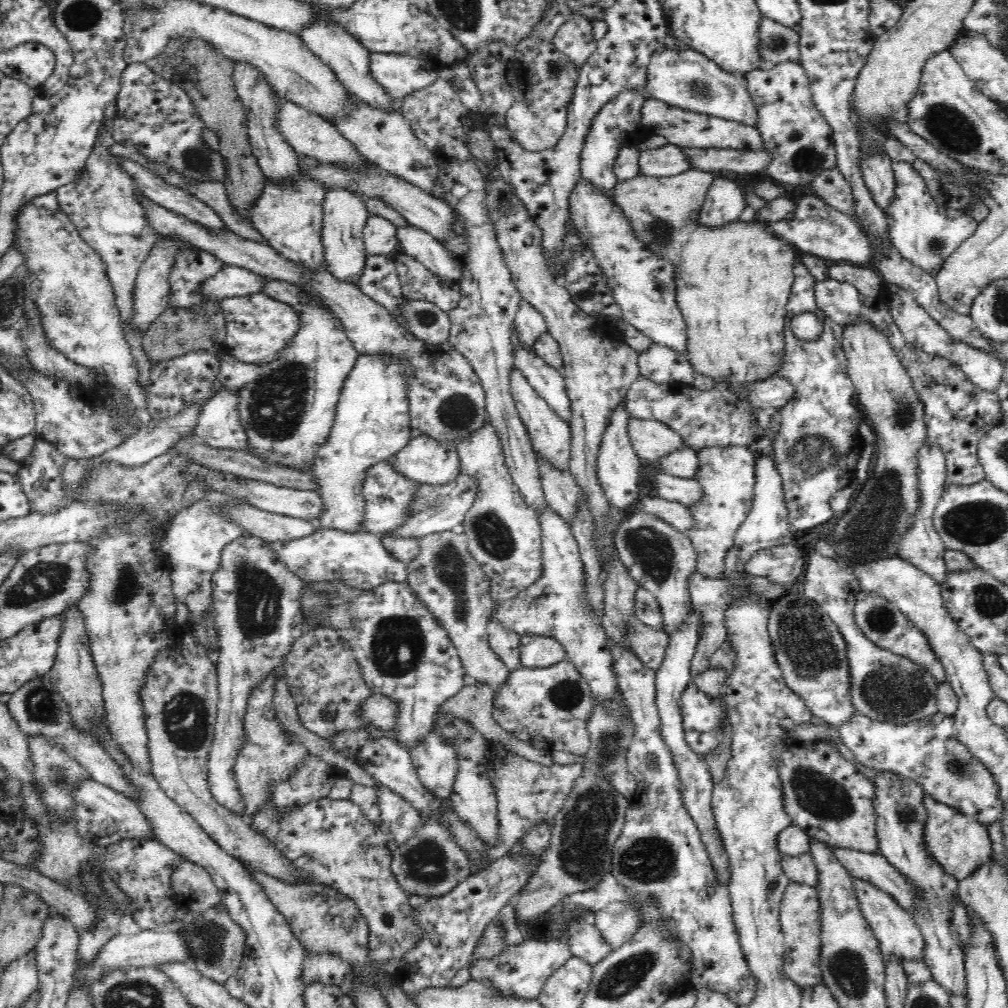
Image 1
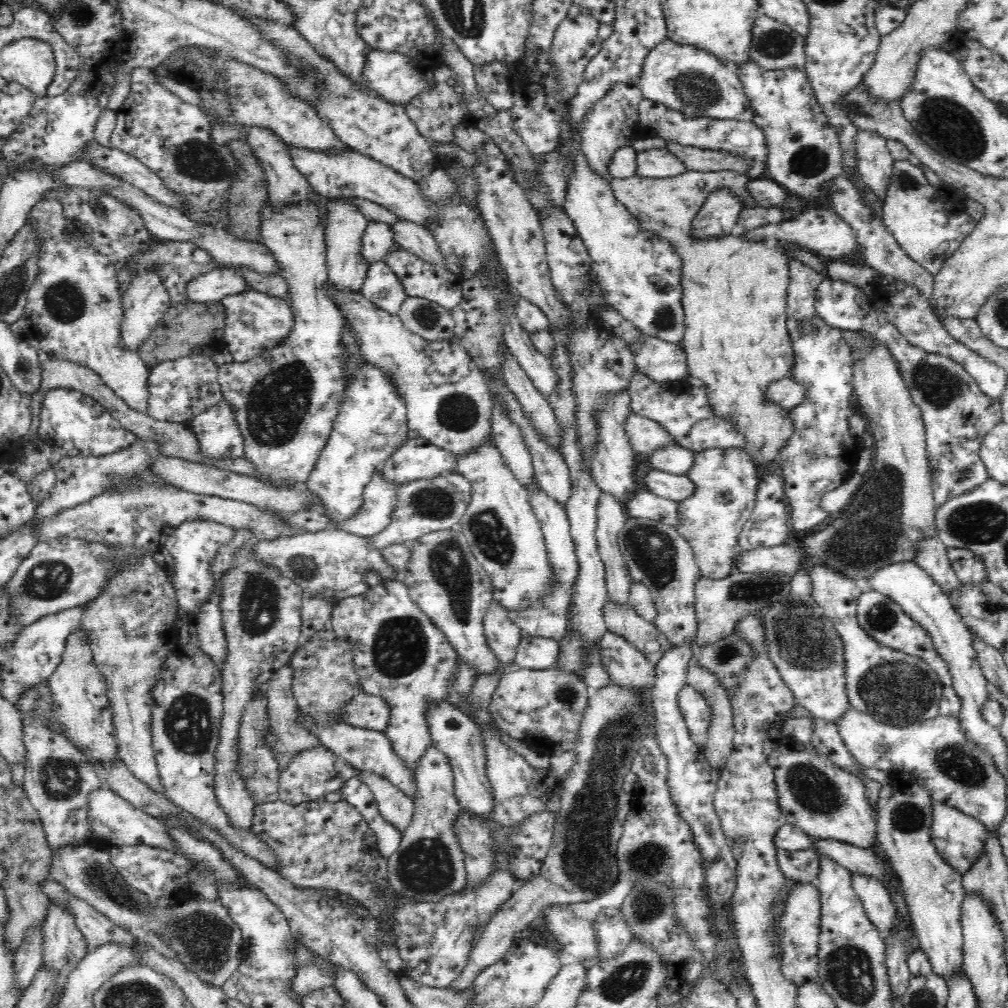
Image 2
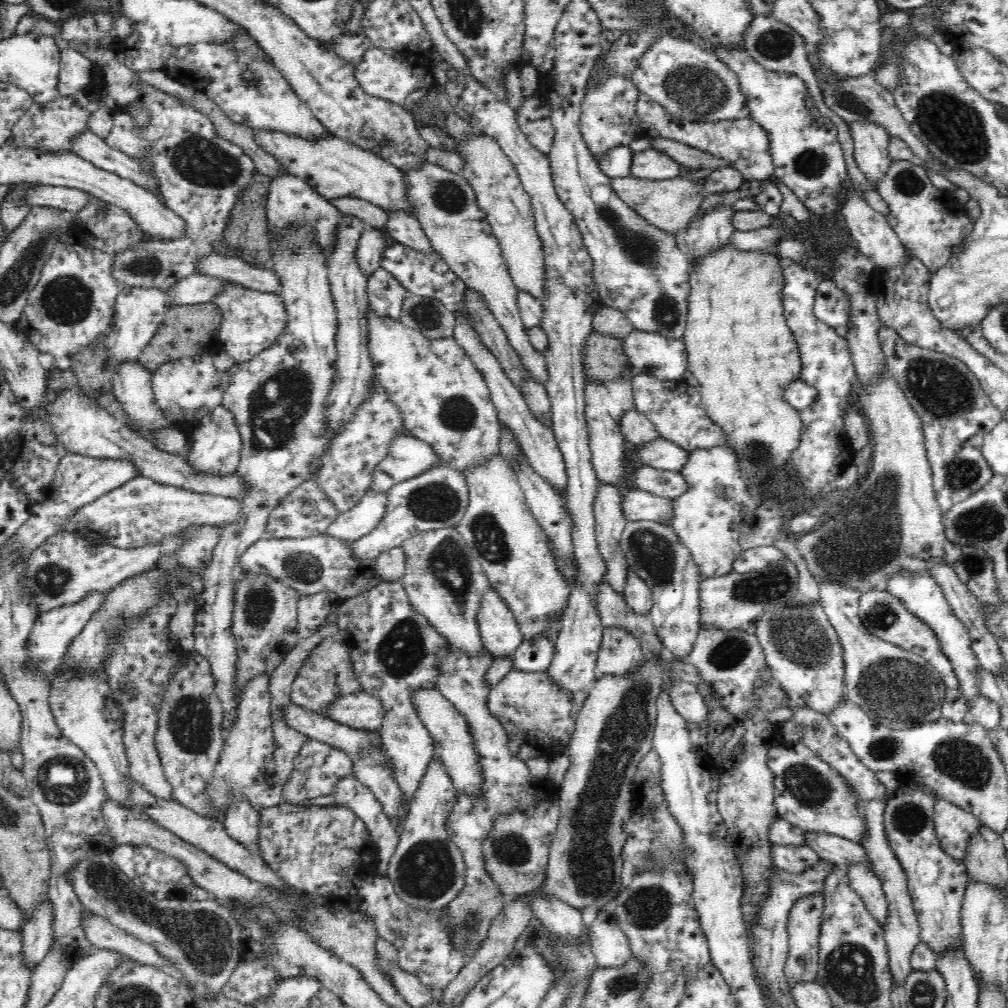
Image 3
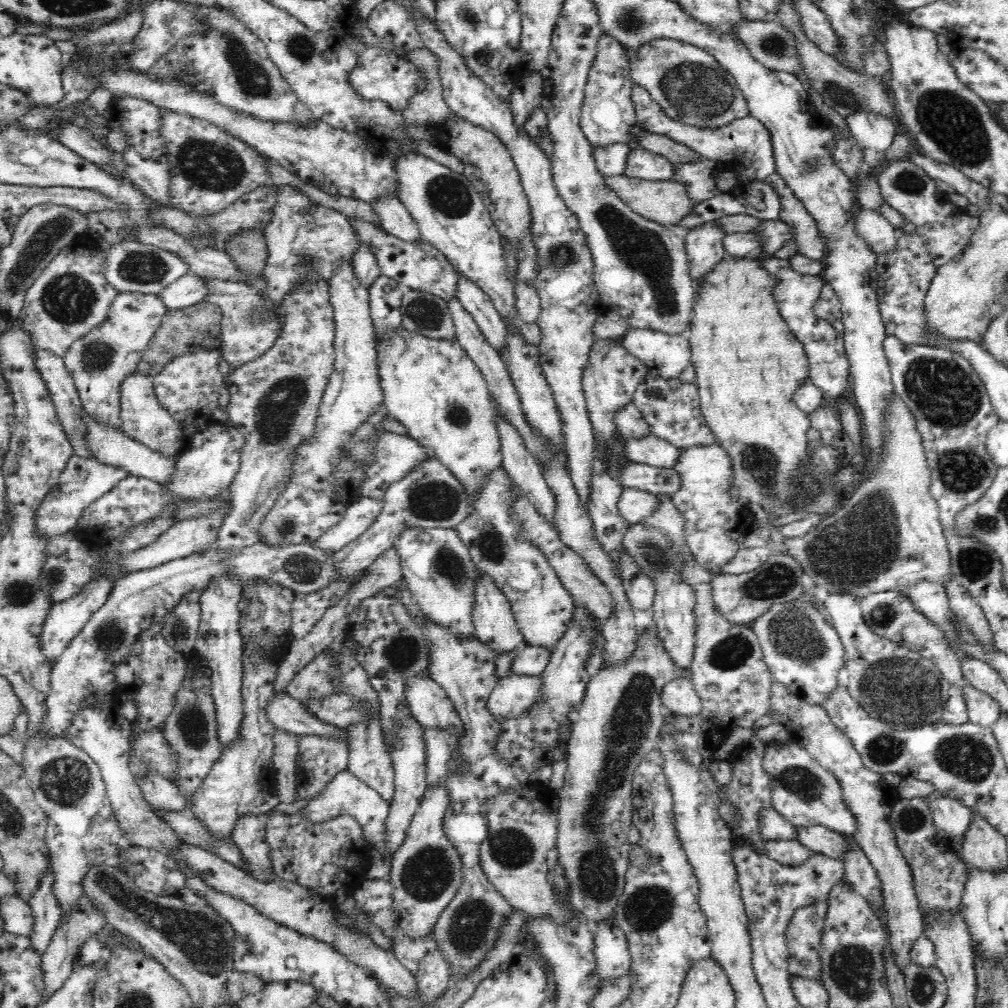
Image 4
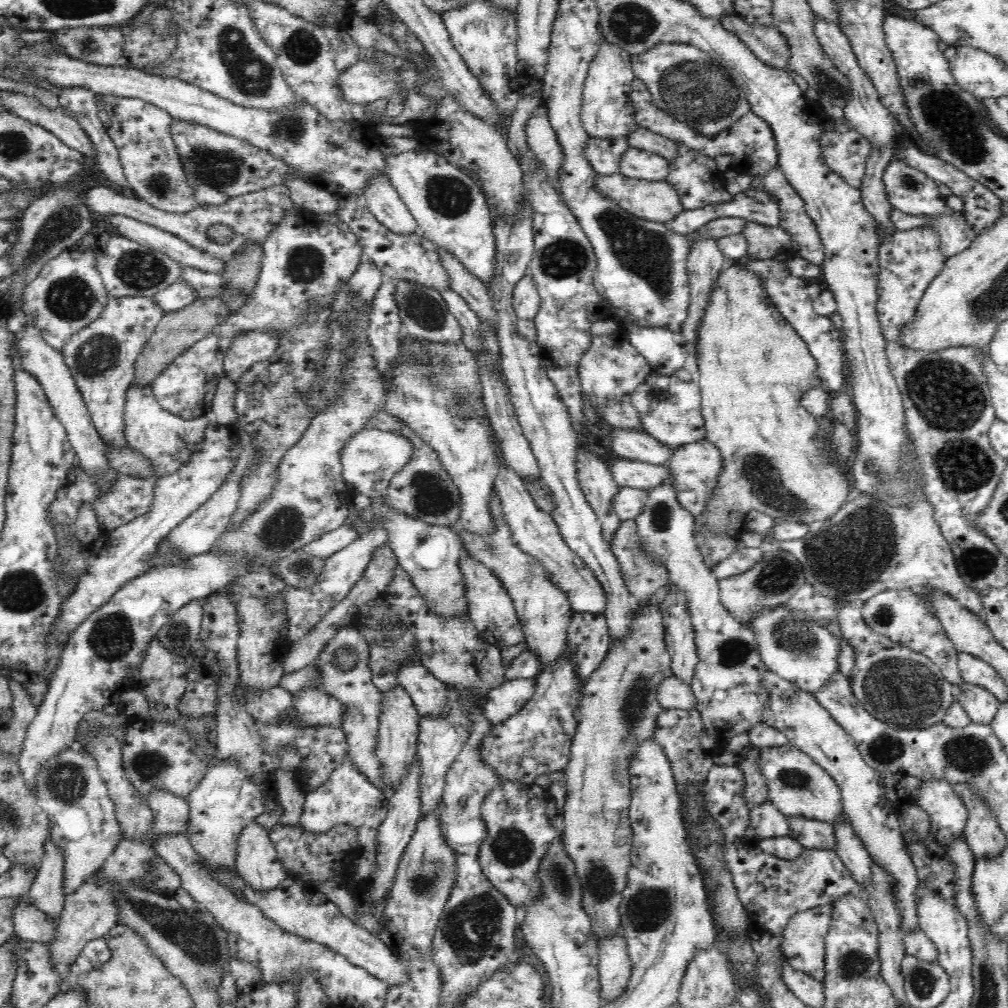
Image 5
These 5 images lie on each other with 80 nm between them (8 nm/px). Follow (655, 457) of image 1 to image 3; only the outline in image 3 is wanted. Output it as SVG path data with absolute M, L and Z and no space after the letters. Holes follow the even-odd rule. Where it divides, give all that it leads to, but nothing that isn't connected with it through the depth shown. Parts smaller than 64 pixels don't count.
M634 407L630 408L620 420L620 430L628 442L634 446L644 446L661 438L654 423L646 415L638 412Z

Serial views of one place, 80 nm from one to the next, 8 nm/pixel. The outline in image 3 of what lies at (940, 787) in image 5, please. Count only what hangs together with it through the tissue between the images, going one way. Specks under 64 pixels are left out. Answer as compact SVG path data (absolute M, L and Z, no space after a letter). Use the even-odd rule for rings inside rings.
M936 798L934 811L935 835L942 850L954 860L964 862L968 844L982 824L976 816L948 800Z

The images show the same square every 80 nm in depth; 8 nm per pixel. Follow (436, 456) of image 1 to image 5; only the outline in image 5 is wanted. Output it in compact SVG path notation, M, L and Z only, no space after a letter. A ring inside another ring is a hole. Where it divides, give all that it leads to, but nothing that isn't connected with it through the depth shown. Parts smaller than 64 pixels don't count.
M364 428L354 433L340 452L343 478L348 493L364 494L373 500L385 496L394 474L400 472L410 462L412 452L414 452L414 447L410 440L395 432Z

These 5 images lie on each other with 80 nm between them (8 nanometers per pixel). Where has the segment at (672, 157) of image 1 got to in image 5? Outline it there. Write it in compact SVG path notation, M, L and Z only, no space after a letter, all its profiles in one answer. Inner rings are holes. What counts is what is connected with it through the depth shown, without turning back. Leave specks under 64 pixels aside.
M629 146L618 164L618 172L630 179L666 181L669 160L662 155Z

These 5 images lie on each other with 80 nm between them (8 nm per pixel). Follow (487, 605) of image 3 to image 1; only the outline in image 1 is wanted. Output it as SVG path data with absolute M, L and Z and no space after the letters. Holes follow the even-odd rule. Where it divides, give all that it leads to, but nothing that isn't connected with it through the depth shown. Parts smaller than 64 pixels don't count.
M489 620L487 626L489 645L498 655L498 658L512 670L520 670L522 663L520 662L520 646L521 635L504 628L498 624L497 620Z

